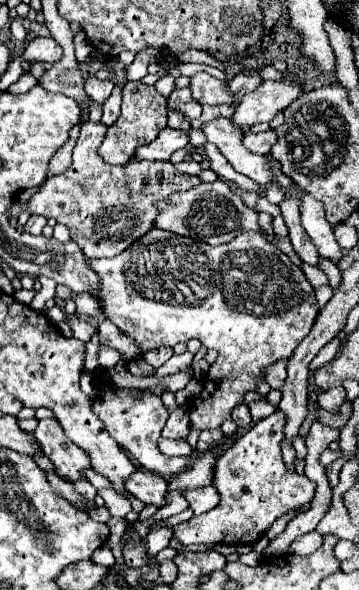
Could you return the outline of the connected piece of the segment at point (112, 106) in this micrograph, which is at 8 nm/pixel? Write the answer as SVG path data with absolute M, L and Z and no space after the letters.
M115 87L111 97L103 103L103 117L101 117L101 123L105 127L109 127L111 123L117 121L119 117L119 105L121 105L121 87Z

